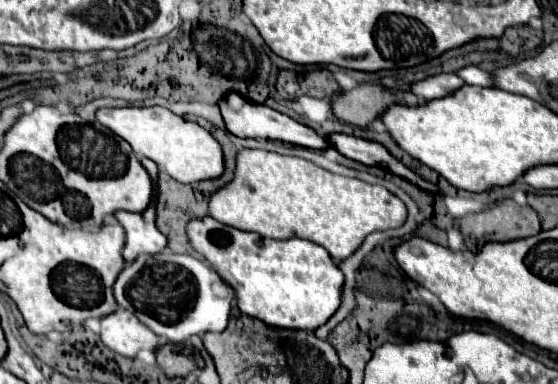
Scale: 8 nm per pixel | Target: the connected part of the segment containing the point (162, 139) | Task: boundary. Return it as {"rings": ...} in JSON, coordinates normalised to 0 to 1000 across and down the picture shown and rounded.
{"rings":[[[294,279],[179,284],[172,305],[186,331],[226,362],[237,378],[240,398],[272,414],[290,445],[301,445],[301,456],[323,477],[387,466],[401,451],[401,398],[384,352],[355,320],[330,315]]]}

